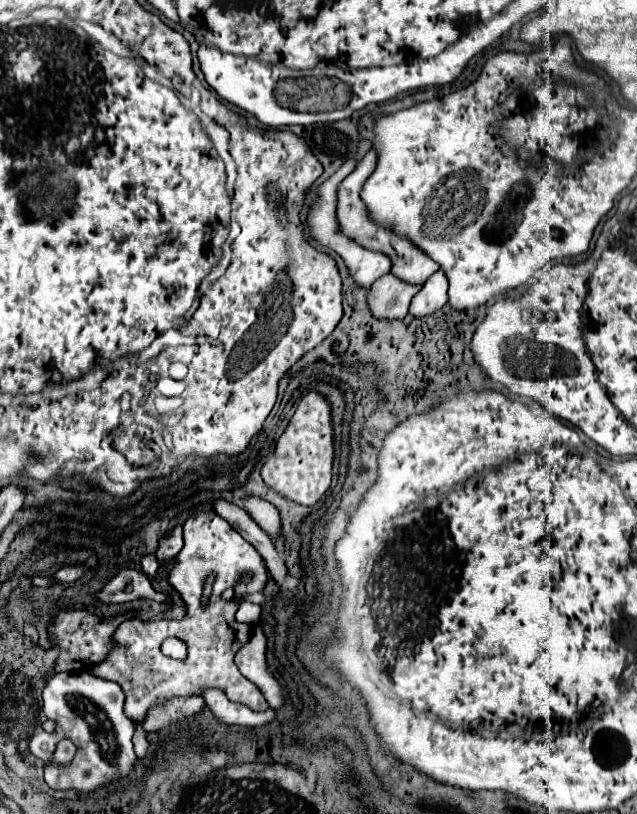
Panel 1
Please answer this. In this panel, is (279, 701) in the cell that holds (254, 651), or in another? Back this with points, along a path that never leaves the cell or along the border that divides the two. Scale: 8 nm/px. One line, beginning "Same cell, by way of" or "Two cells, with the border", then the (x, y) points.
Same cell, by way of (263, 678)

